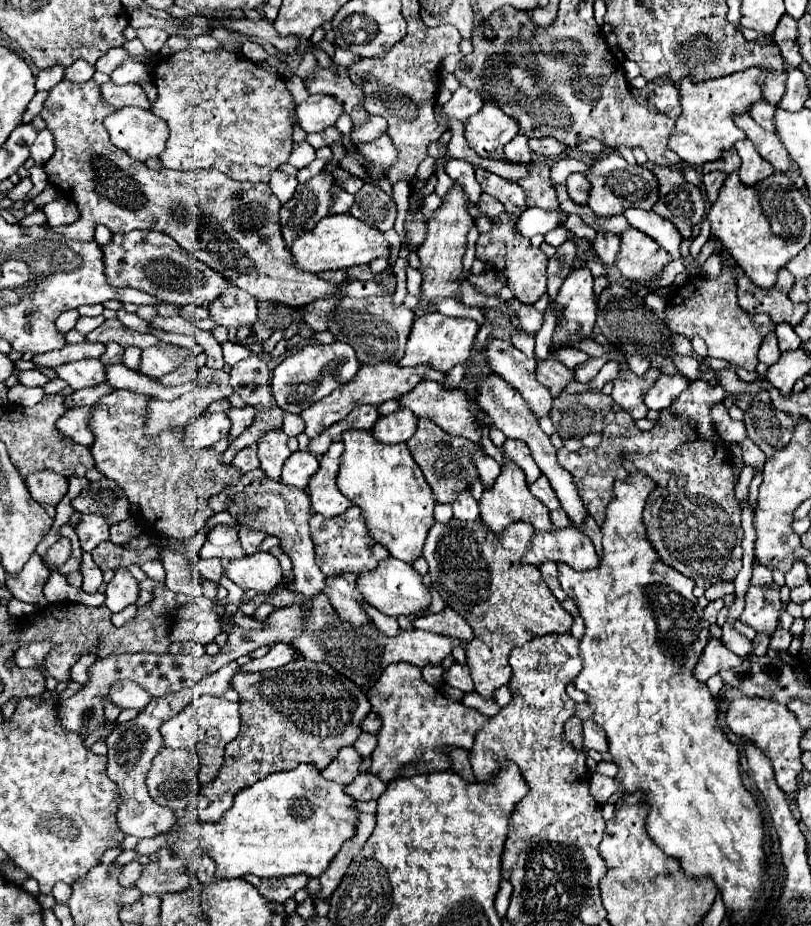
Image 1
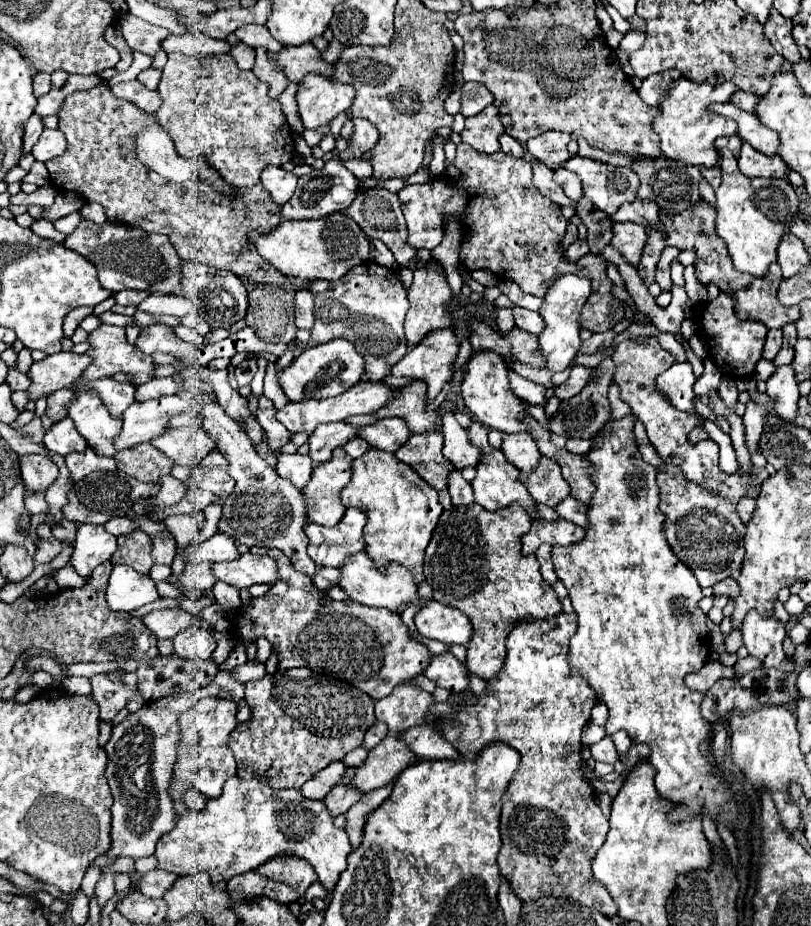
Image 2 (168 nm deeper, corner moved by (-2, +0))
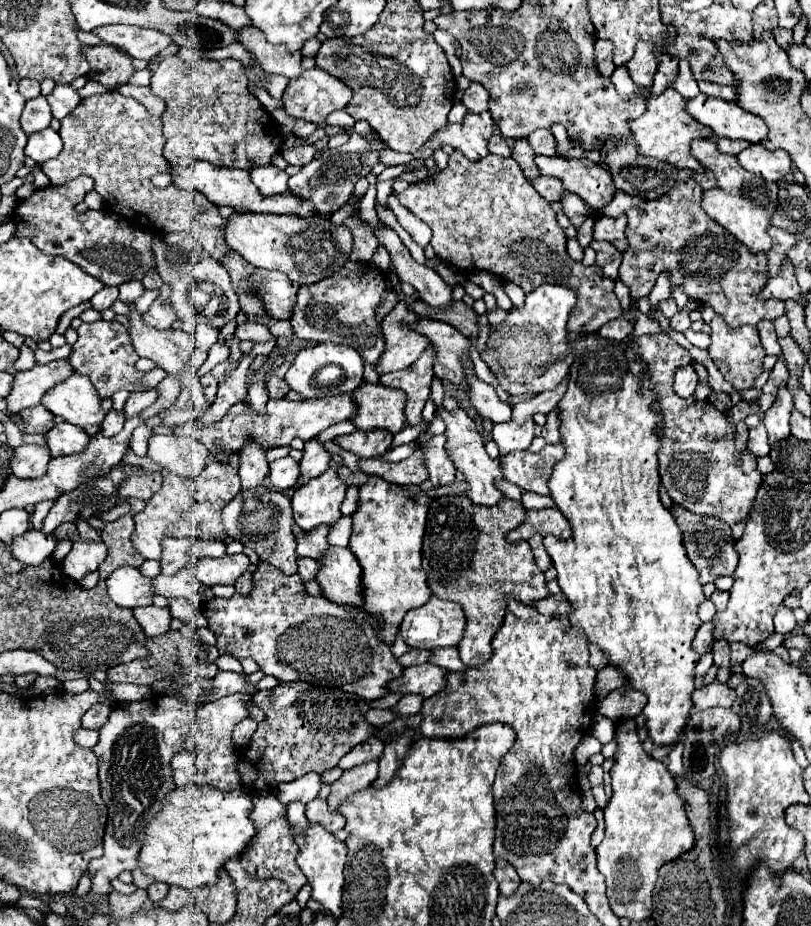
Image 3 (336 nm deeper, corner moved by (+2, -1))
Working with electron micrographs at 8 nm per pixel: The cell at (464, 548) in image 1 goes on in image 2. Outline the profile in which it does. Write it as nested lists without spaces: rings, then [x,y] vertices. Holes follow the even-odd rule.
[[[477,503],[469,507],[451,507],[443,511],[439,523],[433,531],[431,543],[425,549],[425,579],[433,587],[433,599],[443,605],[455,607],[465,613],[473,625],[473,637],[467,645],[467,669],[489,681],[499,675],[505,665],[505,641],[513,627],[521,621],[545,621],[561,613],[561,601],[557,599],[553,587],[545,583],[539,573],[539,563],[535,555],[521,555],[521,537],[529,531],[531,519],[521,511],[521,507],[507,507],[505,511],[485,511]]]

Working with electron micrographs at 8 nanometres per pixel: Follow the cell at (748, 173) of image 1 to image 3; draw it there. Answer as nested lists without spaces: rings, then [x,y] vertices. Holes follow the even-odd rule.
[[[751,144],[737,158],[745,170],[769,182],[783,180],[791,170],[791,158],[785,150],[767,150],[761,144]]]

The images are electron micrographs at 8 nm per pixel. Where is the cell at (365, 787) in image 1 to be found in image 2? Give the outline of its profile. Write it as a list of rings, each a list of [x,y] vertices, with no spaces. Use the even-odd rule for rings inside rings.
[[[337,785],[325,797],[325,805],[329,807],[331,815],[337,817],[337,815],[343,815],[345,811],[349,811],[349,807],[355,805],[361,797],[363,797],[363,793],[359,789],[353,789],[349,785]]]

